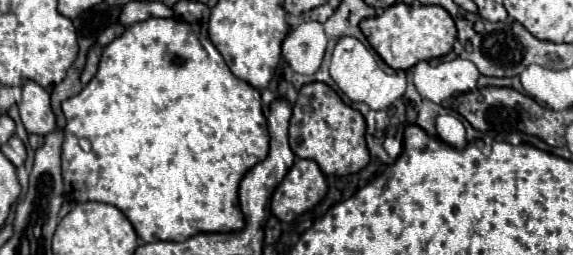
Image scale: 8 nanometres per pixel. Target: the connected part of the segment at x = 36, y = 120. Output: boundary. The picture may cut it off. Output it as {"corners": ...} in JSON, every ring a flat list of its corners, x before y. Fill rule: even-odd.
{"corners":[[35,81,23,85,23,97,19,101,19,113,25,129,29,133,47,135,55,131,55,115,51,111,49,93]]}

